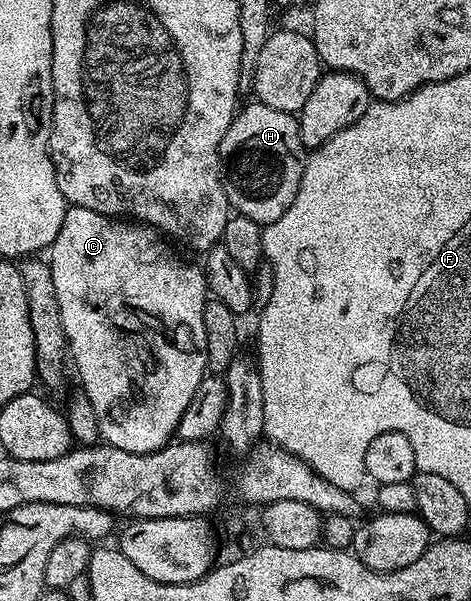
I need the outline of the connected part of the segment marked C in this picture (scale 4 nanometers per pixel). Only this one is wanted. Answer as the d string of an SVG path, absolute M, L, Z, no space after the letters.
M70 207L66 211L63 226L55 242L47 252L51 278L55 278L55 295L59 297L59 310L63 314L63 330L69 340L68 355L72 363L73 360L77 363L77 376L81 379L80 391L90 400L98 418L100 439L112 448L127 450L140 456L157 452L174 439L179 422L183 418L183 410L187 410L187 402L191 402L191 394L195 394L195 386L199 386L199 382L207 374L207 330L203 330L203 310L207 303L205 273L198 265L196 268L195 265L173 256L169 247L170 241L148 224L104 216L86 208Z

